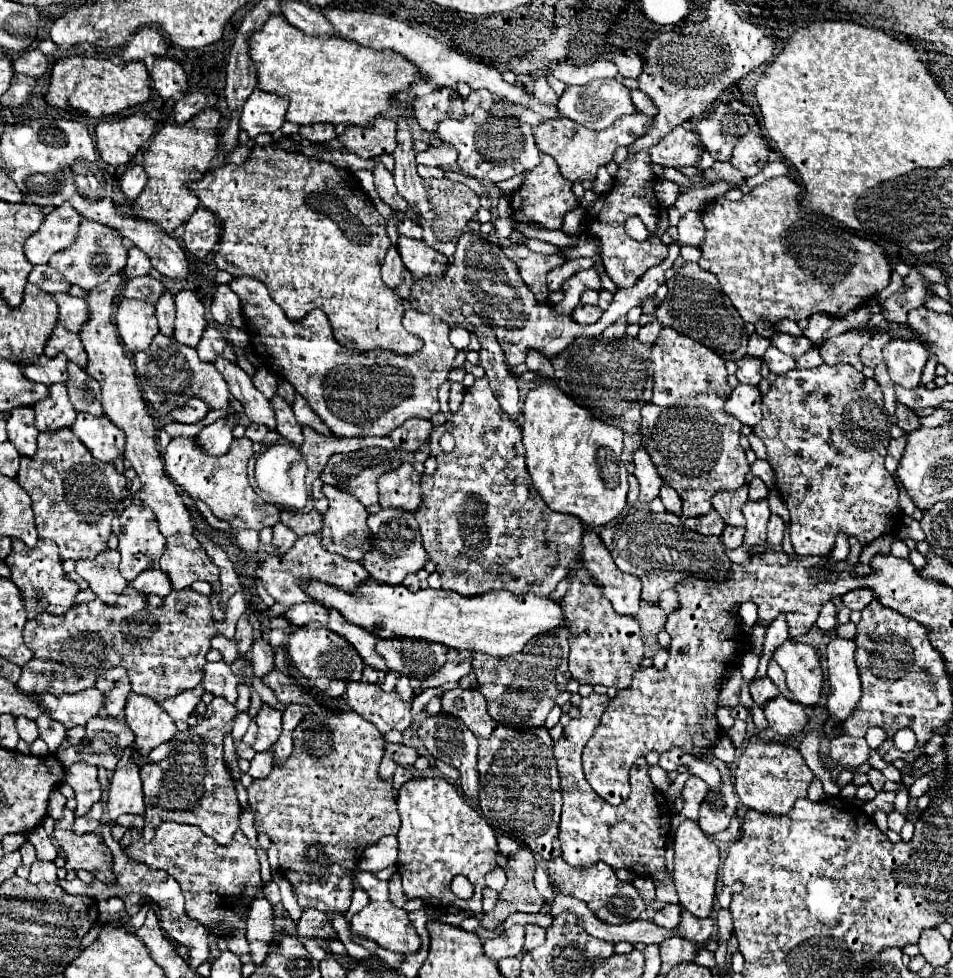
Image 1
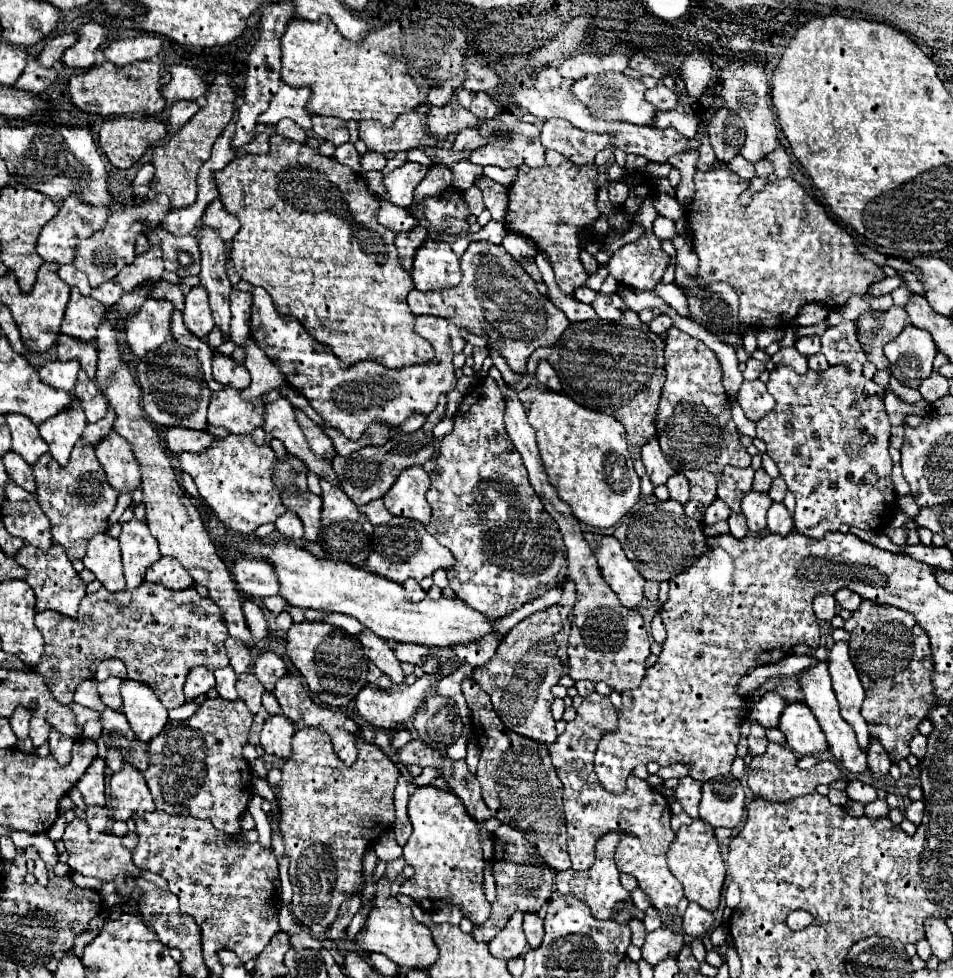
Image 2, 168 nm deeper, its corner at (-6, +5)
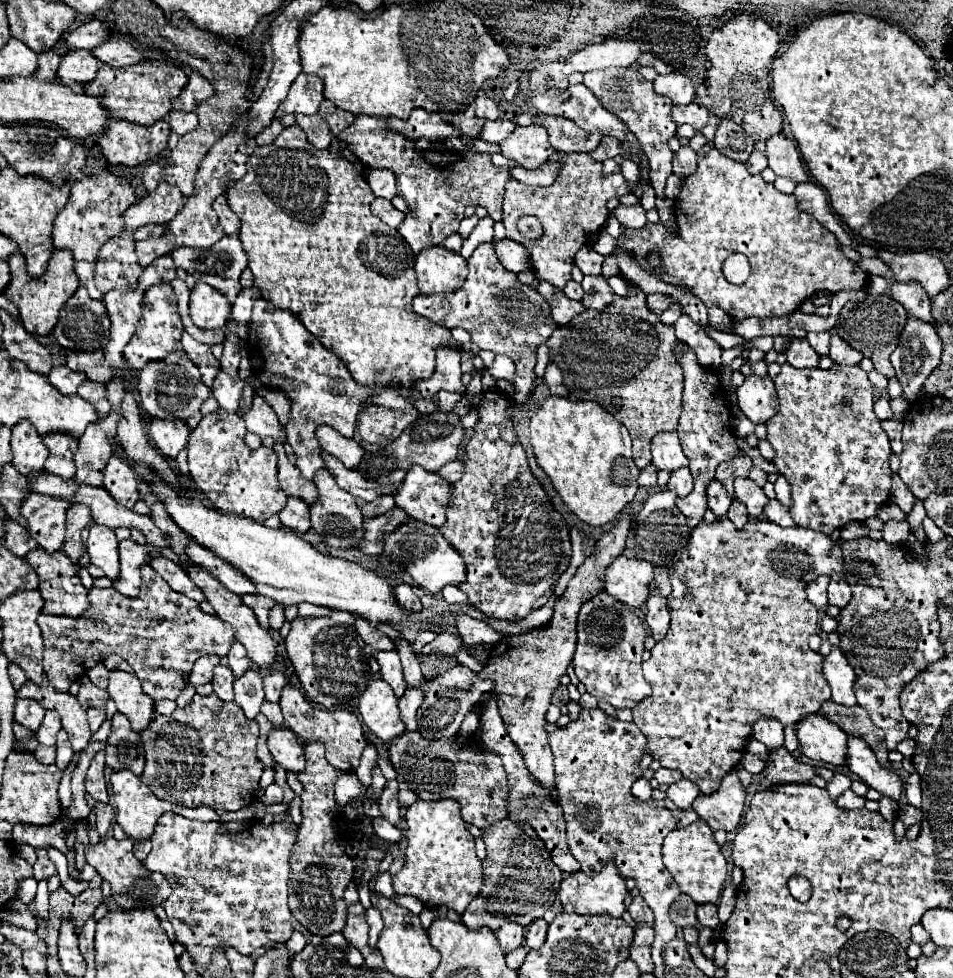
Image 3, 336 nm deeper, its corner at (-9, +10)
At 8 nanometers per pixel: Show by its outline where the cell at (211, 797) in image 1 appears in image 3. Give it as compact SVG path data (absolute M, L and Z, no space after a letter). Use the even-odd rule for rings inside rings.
M196 693L186 707L176 707L172 715L156 715L150 721L150 727L140 733L140 739L146 751L146 767L140 779L148 783L158 799L176 801L184 807L214 805L218 813L238 811L256 799L254 793L264 771L264 765L256 757L258 723L254 719L246 719L234 701L224 703L214 693L206 697Z

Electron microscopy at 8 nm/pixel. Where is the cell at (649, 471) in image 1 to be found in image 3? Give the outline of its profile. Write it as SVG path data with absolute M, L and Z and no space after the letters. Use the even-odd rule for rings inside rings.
M676 433L654 435L654 439L650 443L650 451L652 451L652 465L656 469L674 471L674 469L688 465L688 459L682 453L682 447L680 447Z

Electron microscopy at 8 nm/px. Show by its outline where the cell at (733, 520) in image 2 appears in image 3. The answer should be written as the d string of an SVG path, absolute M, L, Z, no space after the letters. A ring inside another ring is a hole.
M738 499L732 501L730 509L728 509L728 519L736 525L736 527L742 527L746 521L748 521L748 511L746 507L742 507L742 503L738 503Z

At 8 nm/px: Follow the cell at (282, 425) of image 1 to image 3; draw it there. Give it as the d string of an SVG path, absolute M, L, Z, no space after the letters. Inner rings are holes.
M326 425L318 427L316 437L318 437L322 449L326 453L334 455L338 461L342 461L348 469L356 469L358 463L362 461L364 449L354 439L346 439L338 431L334 431L332 427L326 427Z

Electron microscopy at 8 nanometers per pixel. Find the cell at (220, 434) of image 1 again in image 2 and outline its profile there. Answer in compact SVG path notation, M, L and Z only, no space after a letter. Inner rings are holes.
M169 428L165 432L167 448L175 454L179 454L179 452L203 452L203 450L211 448L211 444L215 444L217 440L219 438L207 430L195 432L191 428Z

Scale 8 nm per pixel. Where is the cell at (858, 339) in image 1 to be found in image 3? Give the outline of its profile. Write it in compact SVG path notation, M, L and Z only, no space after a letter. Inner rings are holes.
M832 335L832 341L830 341L830 359L834 363L840 363L840 365L858 365L862 355L860 355L860 351L856 351L848 343L844 343L838 335Z

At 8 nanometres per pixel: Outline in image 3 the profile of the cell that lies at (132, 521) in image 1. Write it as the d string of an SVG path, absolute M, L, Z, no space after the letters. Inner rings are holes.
M132 539L120 541L120 575L118 575L118 583L114 583L112 587L124 597L130 597L130 599L138 597L140 583L142 583L140 569L146 563L148 563L146 545L138 545Z

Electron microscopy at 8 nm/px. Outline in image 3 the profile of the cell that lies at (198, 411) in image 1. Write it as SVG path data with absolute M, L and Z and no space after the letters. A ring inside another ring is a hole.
M254 397L252 409L246 411L246 413L242 415L242 419L246 421L246 429L248 429L248 431L258 433L260 437L272 437L274 441L286 443L284 427L280 425L274 409L272 409L262 397Z

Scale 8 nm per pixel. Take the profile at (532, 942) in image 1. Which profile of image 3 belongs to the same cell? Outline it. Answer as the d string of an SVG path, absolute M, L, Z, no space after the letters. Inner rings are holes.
M536 919L534 923L530 923L526 929L526 945L530 949L542 947L546 939L546 931L548 931L548 923L544 919Z

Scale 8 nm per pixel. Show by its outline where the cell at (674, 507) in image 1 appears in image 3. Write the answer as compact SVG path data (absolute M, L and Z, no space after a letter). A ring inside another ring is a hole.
M688 467L676 469L668 481L668 489L674 491L678 497L686 497L692 491L692 475Z

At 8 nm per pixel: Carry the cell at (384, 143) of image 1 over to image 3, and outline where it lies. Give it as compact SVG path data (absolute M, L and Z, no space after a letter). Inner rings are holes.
M414 109L408 117L408 121L402 119L388 119L388 127L406 135L408 139L416 141L420 137L426 137L430 141L446 139L446 137L456 137L456 127L448 125L442 121L438 113L428 113L424 109Z

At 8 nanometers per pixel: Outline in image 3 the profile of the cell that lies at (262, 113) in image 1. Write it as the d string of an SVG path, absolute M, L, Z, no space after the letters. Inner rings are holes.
M300 73L298 79L292 83L288 97L278 105L276 115L278 117L284 117L288 113L292 113L292 115L298 115L298 113L314 115L318 111L322 99L324 99L322 79L318 79L316 75Z

